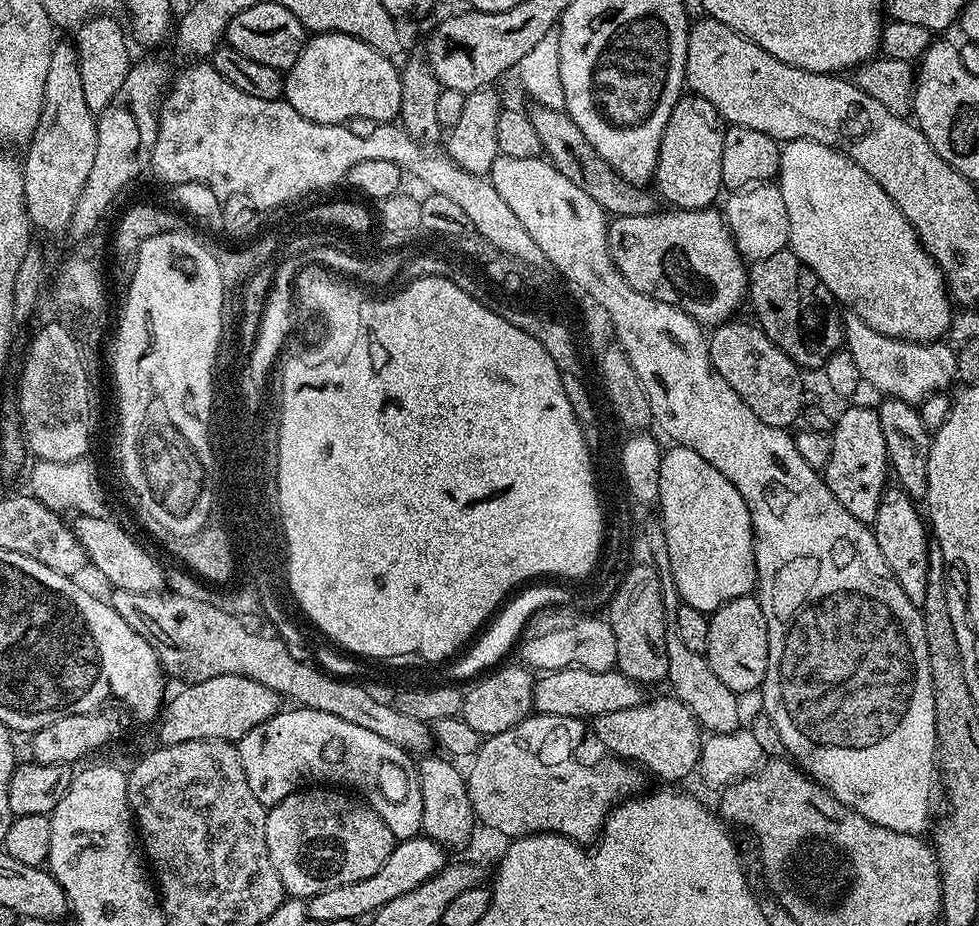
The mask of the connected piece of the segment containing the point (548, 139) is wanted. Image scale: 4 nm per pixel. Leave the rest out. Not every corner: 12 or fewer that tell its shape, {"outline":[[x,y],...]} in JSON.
{"outline":[[531,109],[543,155],[612,216],[646,216],[626,183],[568,113]]}

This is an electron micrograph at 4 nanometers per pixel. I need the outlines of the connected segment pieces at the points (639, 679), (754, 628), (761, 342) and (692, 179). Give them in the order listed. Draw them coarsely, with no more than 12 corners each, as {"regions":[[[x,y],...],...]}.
{"regions":[[[656,569],[628,577],[612,607],[616,668],[667,681],[666,610]],[[749,594],[708,616],[706,655],[737,694],[768,669],[768,627]],[[733,318],[707,342],[714,370],[766,422],[801,419],[801,369]],[[681,95],[662,130],[654,185],[673,209],[724,188],[722,117]]]}

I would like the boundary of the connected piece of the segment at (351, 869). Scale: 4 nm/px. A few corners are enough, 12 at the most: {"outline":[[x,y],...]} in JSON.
{"outline":[[308,786],[268,808],[285,893],[378,874],[390,826],[363,799]]}

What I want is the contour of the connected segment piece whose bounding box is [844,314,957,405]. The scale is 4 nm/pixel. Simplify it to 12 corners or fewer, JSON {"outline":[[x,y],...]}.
{"outline":[[844,316],[865,385],[919,405],[957,379],[944,342],[878,334]]}

